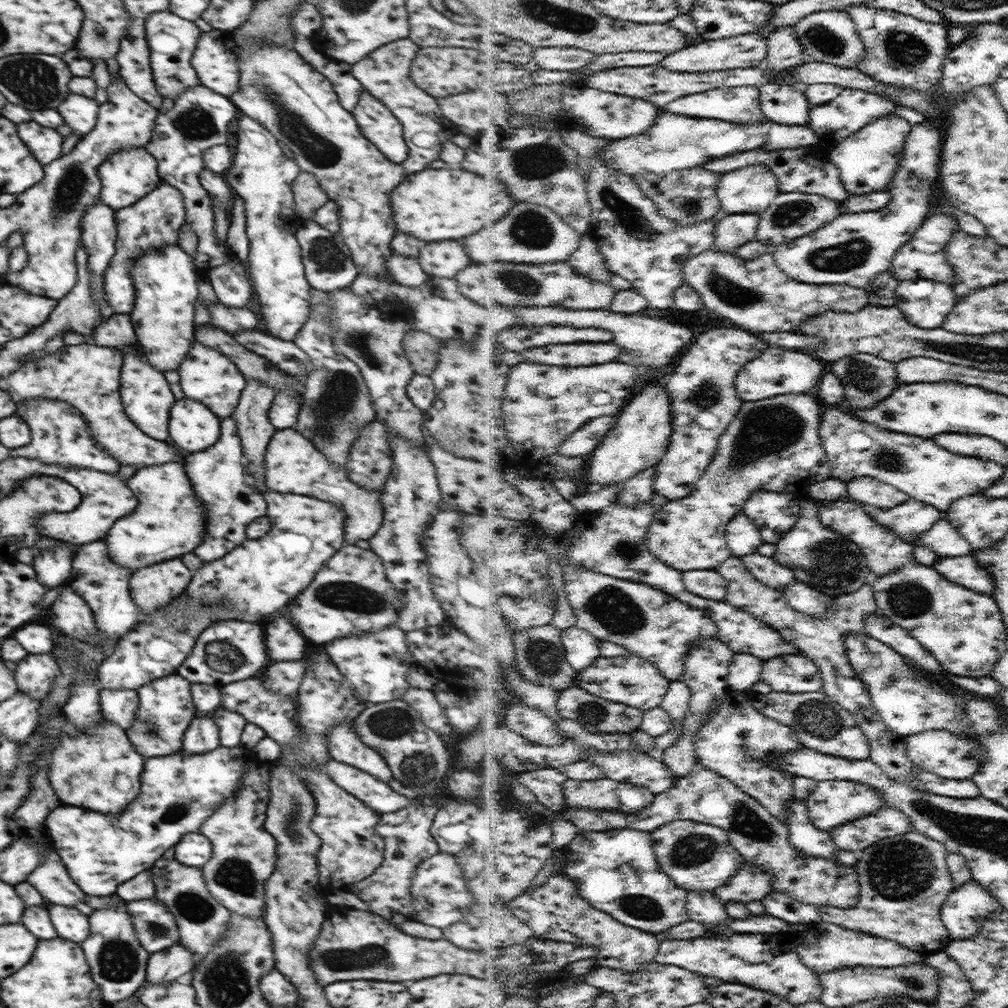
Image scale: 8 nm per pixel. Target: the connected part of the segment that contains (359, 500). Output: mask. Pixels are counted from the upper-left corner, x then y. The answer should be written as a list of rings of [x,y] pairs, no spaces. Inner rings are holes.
[[[294,428],[277,430],[268,443],[264,474],[270,491],[284,494],[304,494],[322,502],[336,504],[346,513],[344,538],[348,545],[366,542],[381,528],[384,518],[383,505],[379,502],[382,492],[362,489],[347,477],[344,468],[336,466]]]

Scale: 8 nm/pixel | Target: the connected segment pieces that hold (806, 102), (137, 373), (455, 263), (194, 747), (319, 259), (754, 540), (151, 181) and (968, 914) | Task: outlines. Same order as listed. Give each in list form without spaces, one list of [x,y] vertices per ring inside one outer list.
[[[770,82],[762,85],[761,91],[768,118],[780,124],[810,124],[813,107],[804,87],[788,82]]]
[[[125,344],[118,346],[117,349],[120,349],[125,356],[122,369],[120,369],[119,387],[124,412],[128,414],[128,418],[136,424],[136,427],[142,430],[142,433],[156,440],[170,440],[168,412],[174,404],[174,396],[168,388],[168,382],[164,380],[164,374],[154,370],[154,366],[144,359],[137,345]]]
[[[444,240],[436,244],[428,244],[420,250],[420,266],[430,276],[446,276],[454,278],[464,266],[470,264],[468,255],[462,246],[454,240]]]
[[[199,714],[184,732],[183,745],[187,753],[200,754],[210,752],[220,746],[219,728],[212,716],[202,716]]]
[[[307,219],[295,235],[301,246],[305,277],[312,288],[322,292],[332,292],[348,289],[353,284],[360,270],[353,263],[349,248],[344,244],[339,233],[330,232],[316,224],[313,219]]]
[[[744,512],[728,525],[727,535],[733,554],[742,558],[758,553],[765,543],[762,529]]]
[[[143,148],[122,149],[113,152],[109,157],[97,168],[101,180],[100,200],[115,211],[132,206],[163,182],[158,176],[158,162]]]
[[[971,881],[952,891],[943,904],[942,920],[953,940],[964,940],[979,934],[990,913],[1002,910],[991,890]]]

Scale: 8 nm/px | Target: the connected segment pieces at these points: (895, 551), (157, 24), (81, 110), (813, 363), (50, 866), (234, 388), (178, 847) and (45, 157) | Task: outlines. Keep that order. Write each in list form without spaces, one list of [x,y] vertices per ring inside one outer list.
[[[820,500],[820,515],[823,516],[824,524],[830,528],[836,529],[838,532],[849,536],[855,543],[863,548],[864,554],[868,557],[873,572],[878,576],[888,576],[895,574],[908,566],[916,558],[914,550],[916,544],[904,540],[900,533],[894,532],[892,529],[886,528],[875,516],[868,514],[866,508],[860,502],[850,500]]]
[[[152,12],[145,22],[145,37],[150,49],[150,62],[158,92],[174,102],[181,92],[196,86],[199,82],[197,72],[192,68],[191,58],[201,30],[194,22],[184,20],[173,12]]]
[[[70,93],[61,103],[57,111],[73,130],[73,134],[84,136],[97,123],[99,104],[92,97],[80,97]]]
[[[771,346],[764,356],[752,361],[740,372],[736,386],[745,402],[764,401],[789,393],[802,395],[812,392],[822,382],[824,374],[828,374],[829,363],[820,360],[814,354],[789,348],[785,348],[785,351],[786,358],[782,358],[776,346]]]
[[[46,846],[46,850],[50,852],[40,862],[40,866],[28,876],[28,882],[52,904],[78,906],[86,894],[70,880],[60,856],[56,856],[52,846]]]
[[[195,341],[190,347],[186,360],[178,368],[178,374],[180,374],[182,392],[192,400],[204,402],[221,419],[231,416],[233,410],[237,408],[247,383],[246,378],[242,376],[237,366],[227,356],[224,356],[223,353],[220,354],[213,348],[198,344],[198,341]]]
[[[188,833],[174,845],[174,859],[188,867],[202,868],[212,858],[212,844],[203,834]]]
[[[32,120],[17,124],[20,140],[30,149],[40,165],[48,165],[61,158],[62,143],[66,137],[56,129],[46,128]]]

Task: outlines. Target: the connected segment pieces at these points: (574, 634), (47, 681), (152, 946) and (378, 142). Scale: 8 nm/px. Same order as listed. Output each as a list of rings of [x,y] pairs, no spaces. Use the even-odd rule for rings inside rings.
[[[577,624],[563,632],[567,657],[578,671],[591,667],[602,655],[602,640]]]
[[[28,653],[15,670],[17,690],[40,701],[47,697],[60,672],[53,654],[50,656],[50,654]]]
[[[155,897],[130,902],[130,918],[140,944],[151,954],[181,939],[175,916]]]
[[[364,90],[351,113],[362,134],[388,160],[401,164],[408,158],[409,148],[401,122],[377,98]]]

